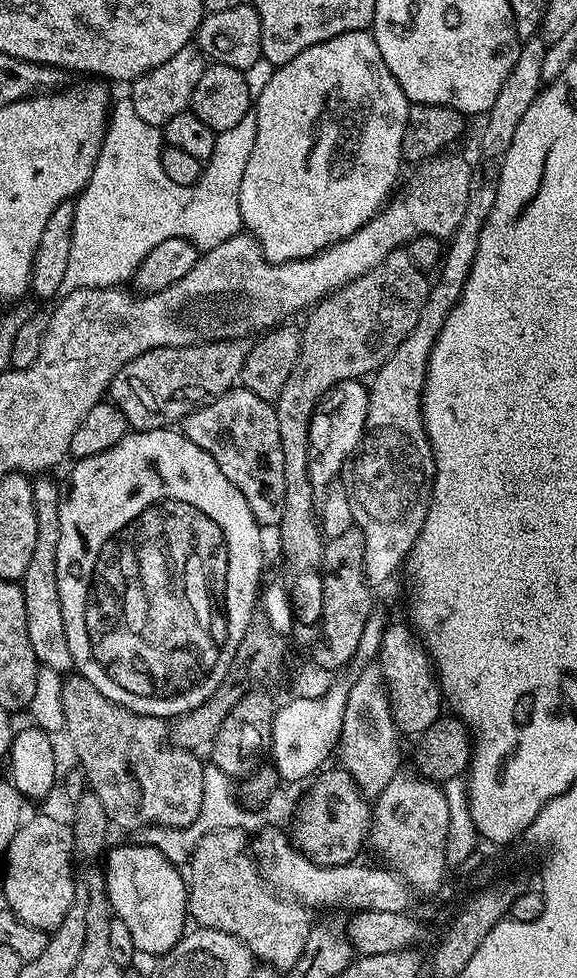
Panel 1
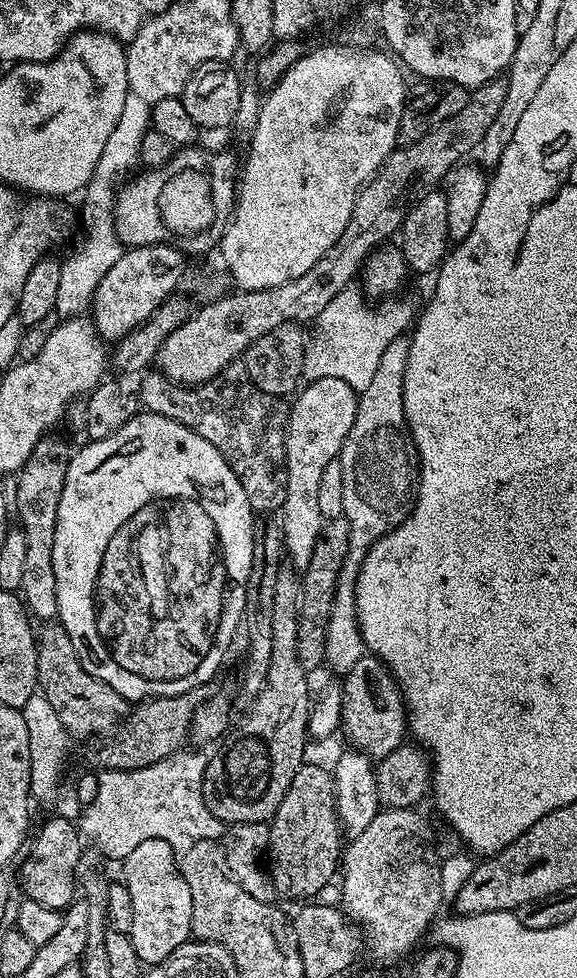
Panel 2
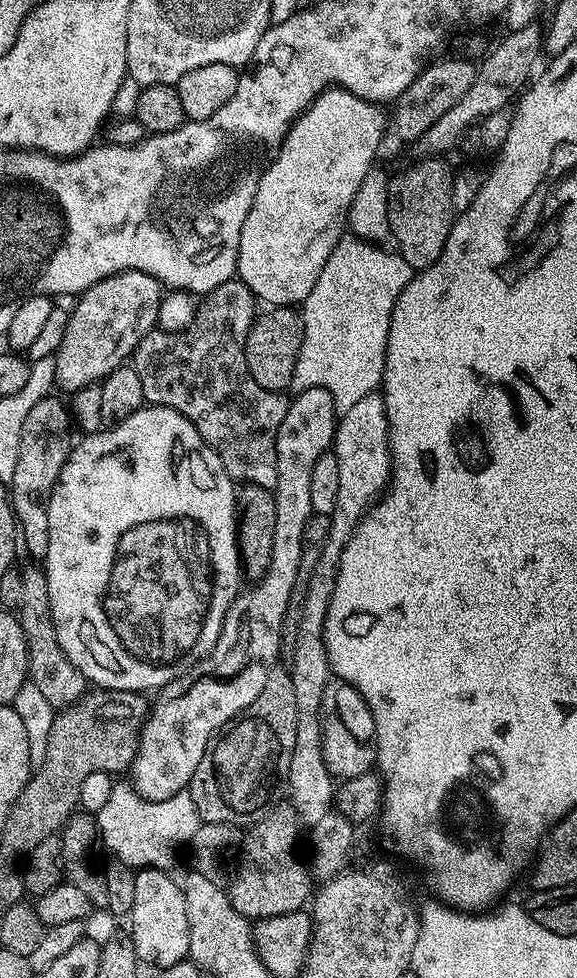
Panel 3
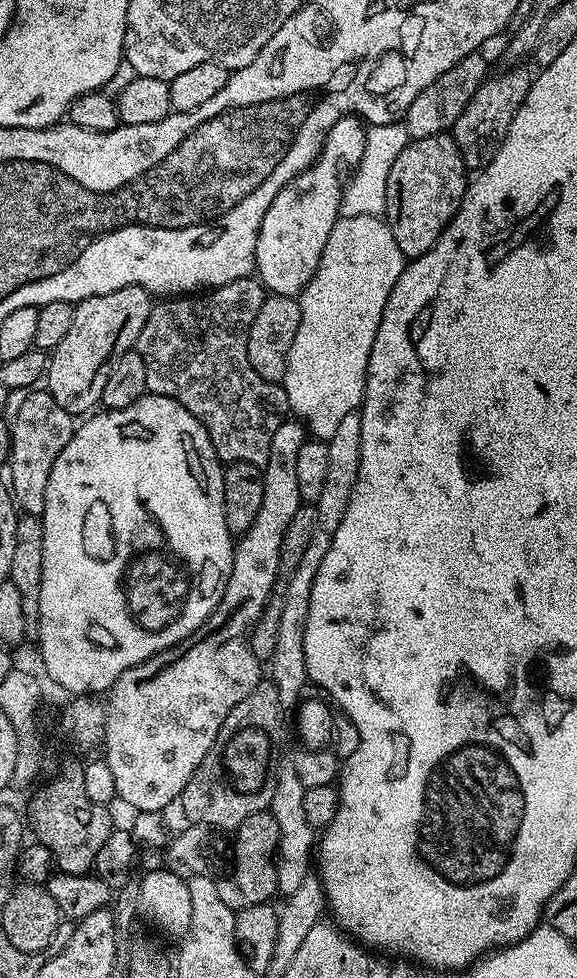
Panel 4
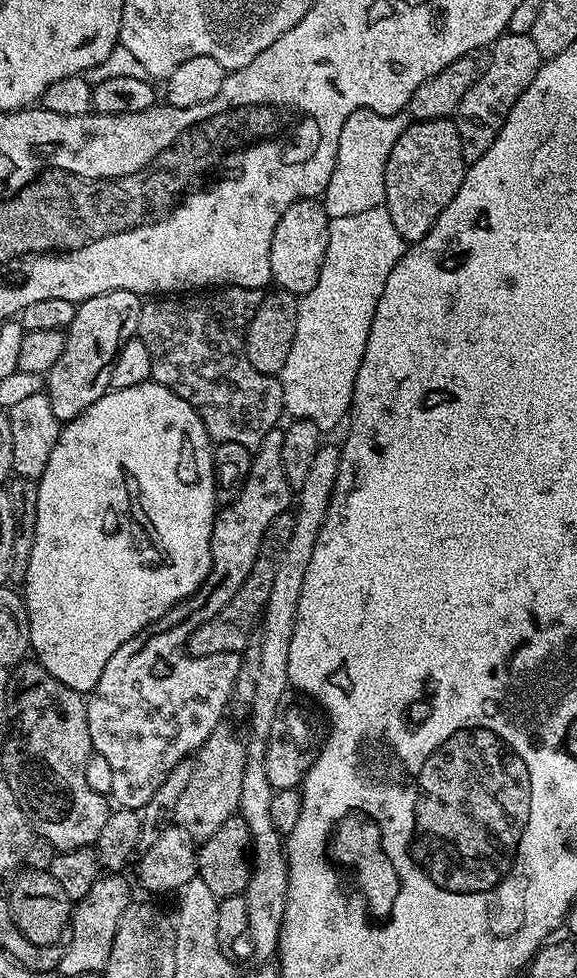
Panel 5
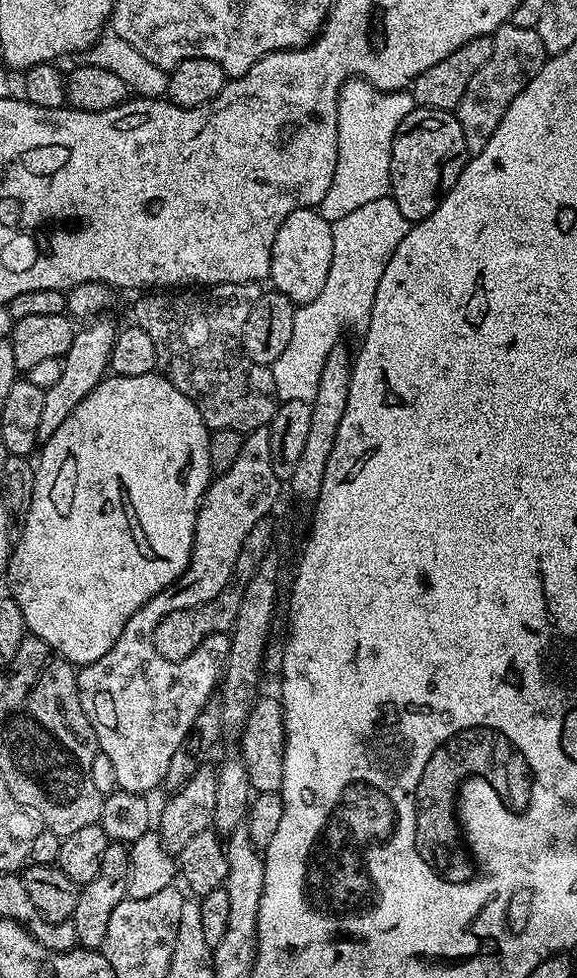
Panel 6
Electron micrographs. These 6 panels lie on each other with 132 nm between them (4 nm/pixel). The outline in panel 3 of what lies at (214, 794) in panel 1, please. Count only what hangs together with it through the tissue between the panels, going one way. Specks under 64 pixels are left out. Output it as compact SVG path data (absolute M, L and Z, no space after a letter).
M122 782L110 792L106 805L96 814L96 821L101 845L105 845L115 859L131 868L171 869L176 848L189 845L202 828L197 807L186 790L170 798L148 800L138 795L131 785L124 786Z

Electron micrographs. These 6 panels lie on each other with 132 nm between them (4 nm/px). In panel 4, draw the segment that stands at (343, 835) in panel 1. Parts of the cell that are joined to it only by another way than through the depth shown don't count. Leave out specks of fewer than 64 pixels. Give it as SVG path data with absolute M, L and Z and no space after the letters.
M268 810L250 814L246 822L235 828L233 836L236 837L232 840L232 856L236 859L236 865L232 868L232 876L226 877L225 880L222 878L216 880L218 895L233 912L241 912L246 906L267 904L277 895L276 847L279 833L278 824L274 822L272 813Z

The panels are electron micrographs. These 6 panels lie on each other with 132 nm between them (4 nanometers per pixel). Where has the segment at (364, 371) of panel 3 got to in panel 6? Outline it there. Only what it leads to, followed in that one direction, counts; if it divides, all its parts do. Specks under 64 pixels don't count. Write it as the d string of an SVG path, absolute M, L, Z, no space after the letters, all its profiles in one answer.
M391 195L374 198L358 210L350 210L346 218L331 221L334 234L334 258L330 258L330 274L326 274L326 287L314 302L297 307L294 314L294 331L286 350L271 364L277 397L285 400L307 400L318 394L318 382L326 362L337 351L340 339L347 328L363 325L372 312L378 282L386 262L398 250L398 242L406 238L410 221L398 210L398 202Z

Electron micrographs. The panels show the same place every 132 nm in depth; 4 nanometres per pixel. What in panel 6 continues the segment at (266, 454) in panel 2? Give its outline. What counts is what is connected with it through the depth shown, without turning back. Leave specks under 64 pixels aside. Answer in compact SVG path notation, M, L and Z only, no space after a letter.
M259 283L213 284L199 290L152 290L132 308L135 327L146 330L154 342L157 369L169 382L202 414L209 429L238 430L245 434L271 424L278 397L272 369L267 364L259 364L250 359L242 346L242 326L246 326L254 302L262 294Z

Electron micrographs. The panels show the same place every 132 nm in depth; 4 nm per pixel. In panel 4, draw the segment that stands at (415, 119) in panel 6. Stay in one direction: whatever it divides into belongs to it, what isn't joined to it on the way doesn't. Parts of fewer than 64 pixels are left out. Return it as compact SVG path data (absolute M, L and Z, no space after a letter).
M439 132L430 138L409 139L390 169L390 178L386 178L384 207L390 234L394 234L394 242L398 242L404 257L415 258L432 249L454 218L469 183L462 154L451 135Z

